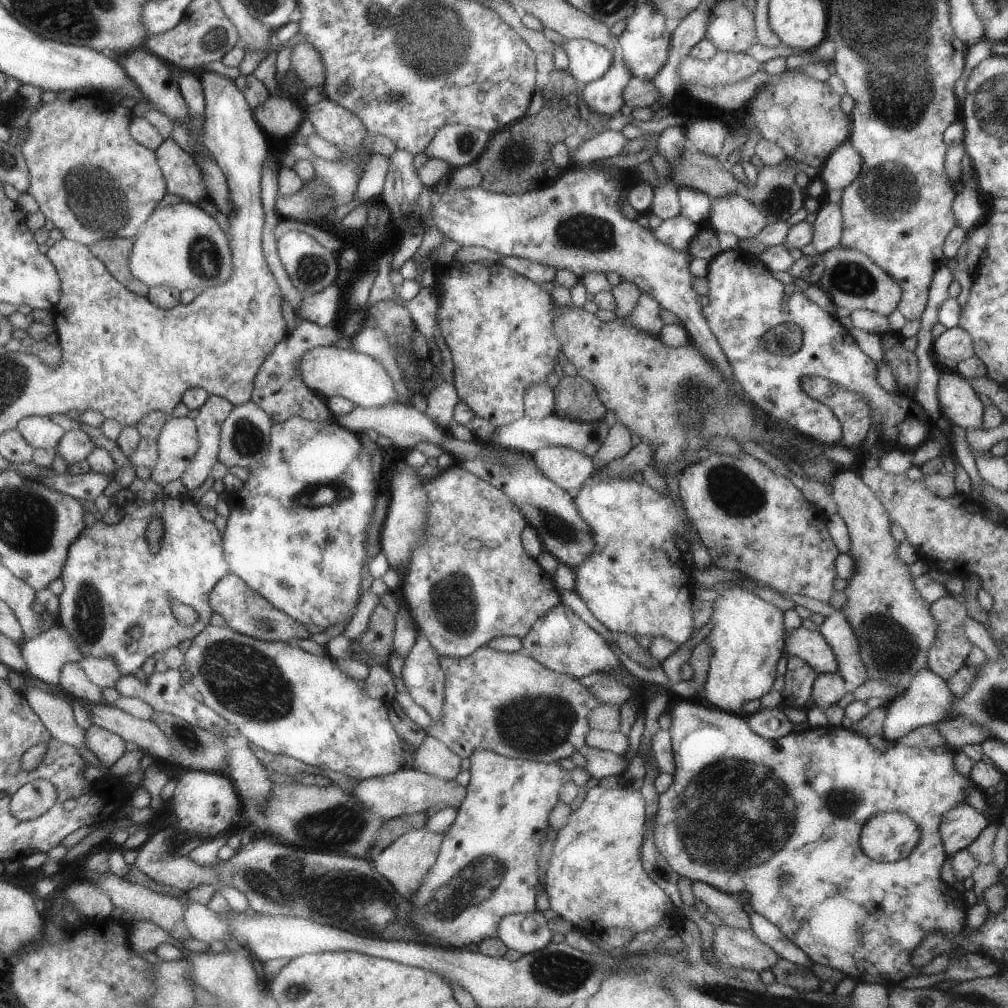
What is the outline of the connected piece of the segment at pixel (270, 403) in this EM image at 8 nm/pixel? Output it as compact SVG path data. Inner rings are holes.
M302 320L294 331L282 337L257 370L251 401L260 405L260 408L272 417L274 423L288 420L291 416L311 421L334 420L334 414L329 409L326 399L310 390L300 378L297 362L305 352L322 345L332 345L340 337L341 332L337 327L321 327L313 322Z

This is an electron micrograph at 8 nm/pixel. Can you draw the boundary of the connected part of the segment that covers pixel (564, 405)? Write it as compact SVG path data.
M566 375L555 392L555 414L580 422L604 420L607 408L599 399L596 387L580 375Z

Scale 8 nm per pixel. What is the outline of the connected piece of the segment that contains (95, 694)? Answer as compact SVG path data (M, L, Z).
M66 663L61 668L59 685L74 700L87 703L106 703L102 695L102 687L94 684L78 663Z

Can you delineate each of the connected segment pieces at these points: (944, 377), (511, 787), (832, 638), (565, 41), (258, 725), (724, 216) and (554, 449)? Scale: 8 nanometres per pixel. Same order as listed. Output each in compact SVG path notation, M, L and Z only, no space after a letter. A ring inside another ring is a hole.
M955 370L955 372L939 374L937 396L942 416L951 425L970 430L984 429L984 404L970 384L970 380L959 372Z
M476 749L470 756L471 772L470 782L466 785L467 797L459 806L457 819L450 827L450 830L443 836L443 841L439 850L436 864L424 875L423 881L420 883L416 894L413 894L410 902L413 906L413 924L421 933L429 934L429 937L437 938L437 942L463 949L468 944L480 944L485 938L496 937L498 923L501 918L509 914L533 913L536 911L536 896L538 891L543 887L543 876L540 875L540 865L538 864L538 856L540 856L540 846L546 840L546 834L550 829L549 816L550 811L561 801L559 792L565 783L572 781L570 771L563 769L558 763L543 763L531 760L513 759L502 756L493 750Z
M838 609L834 610L819 627L838 661L837 671L849 687L854 688L868 680L855 632L844 613Z
M544 29L543 33L548 40L551 40L556 45L562 46L564 52L569 58L569 73L580 82L581 86L600 78L607 68L613 63L612 55L615 50L610 50L601 44L589 41L588 39L569 39L559 35L555 30Z
M208 625L192 639L182 669L186 680L198 688L202 702L234 725L243 741L254 743L274 755L294 757L360 780L413 766L416 748L398 738L388 717L387 701L368 696L363 689L364 681L343 674L329 654L315 655L294 644L263 641L228 625Z
M727 195L713 199L712 204L707 225L712 226L717 233L730 233L739 239L752 239L769 222L764 213L756 206L756 203L749 201L746 196Z
M548 445L532 454L537 467L566 492L586 484L597 466L593 458L565 447Z

